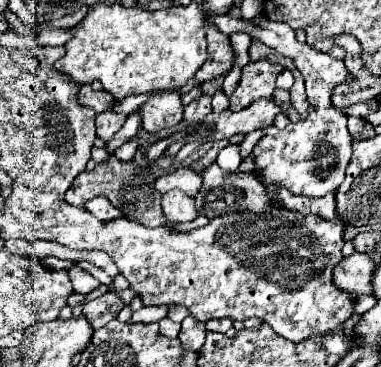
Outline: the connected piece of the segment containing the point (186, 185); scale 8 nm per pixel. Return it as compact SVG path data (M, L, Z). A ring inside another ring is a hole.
M177 169L173 173L165 173L155 183L159 193L167 193L171 189L181 189L189 197L195 197L201 189L201 175L191 169Z

